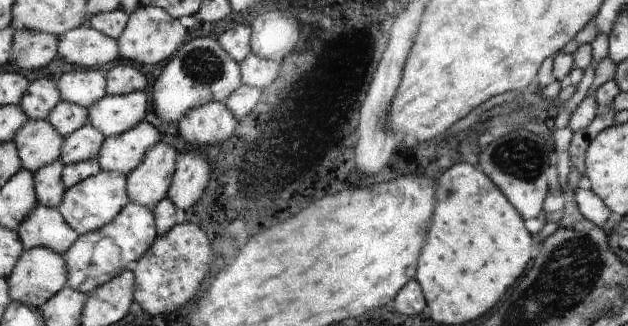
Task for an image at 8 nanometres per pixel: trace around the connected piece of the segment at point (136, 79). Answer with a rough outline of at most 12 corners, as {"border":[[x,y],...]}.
{"border":[[119,63],[106,72],[108,93],[128,95],[148,89],[148,77]]}

